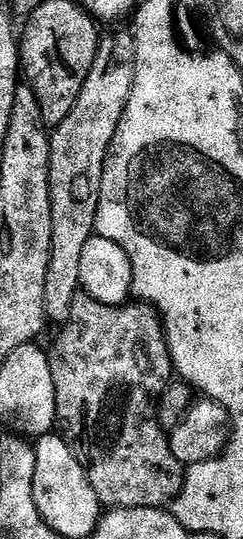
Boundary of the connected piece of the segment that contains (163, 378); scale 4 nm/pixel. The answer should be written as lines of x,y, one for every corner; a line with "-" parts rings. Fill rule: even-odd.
134,305
103,309
102,318
110,327
103,332
102,339
93,342
86,338
83,342
72,343
70,350
63,352
62,363
54,366
59,423
74,418
74,390
90,390
86,398
86,439
82,442
82,450
80,446
80,454
88,463
92,488
106,508
165,507
182,493
184,481
183,464
172,452
168,431
158,422
156,396
161,395
172,378
166,331
162,329
162,319
153,306

